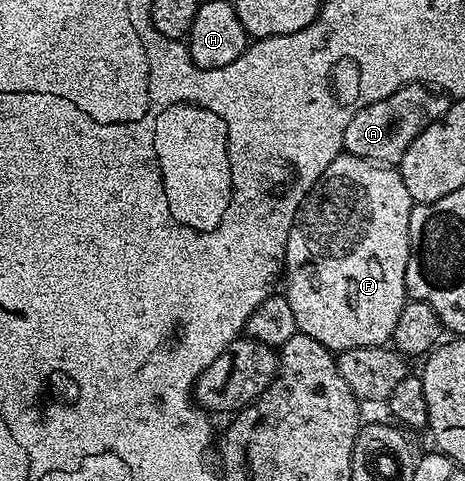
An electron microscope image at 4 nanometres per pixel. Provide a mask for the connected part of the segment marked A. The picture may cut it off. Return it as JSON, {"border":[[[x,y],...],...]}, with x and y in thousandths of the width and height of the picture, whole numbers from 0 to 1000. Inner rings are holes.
{"border":[[[873,175],[847,195],[789,216],[761,237],[761,245],[753,245],[740,281],[740,316],[751,324],[800,333],[806,341],[858,343],[882,295],[890,295],[916,262],[951,245],[966,214],[966,202],[944,187],[910,175]]]}

